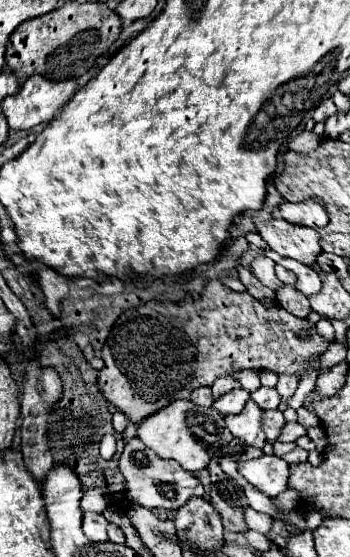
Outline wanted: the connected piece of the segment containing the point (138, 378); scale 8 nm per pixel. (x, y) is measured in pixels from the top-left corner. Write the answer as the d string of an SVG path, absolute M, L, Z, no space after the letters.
M211 280L207 282L201 300L187 298L181 304L149 302L145 306L125 310L115 322L103 346L105 368L99 372L99 390L133 424L139 424L147 416L169 406L171 402L189 398L195 388L211 386L219 376L227 376L237 370L271 370L275 374L303 376L307 362L325 352L329 346L327 342L323 342L315 328L311 328L311 336L307 340L303 336L303 330L307 328L307 320L295 318L281 306L267 308L263 302L251 298L247 292L239 294L229 290L221 282Z

